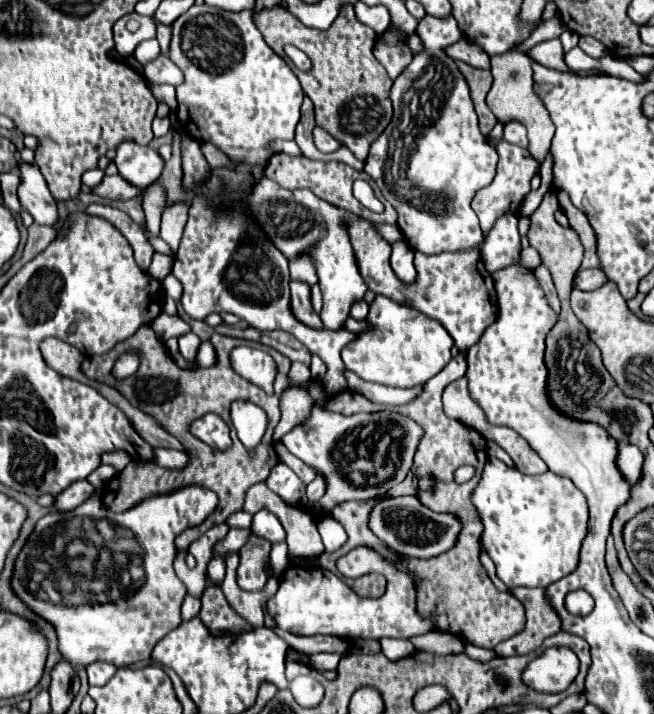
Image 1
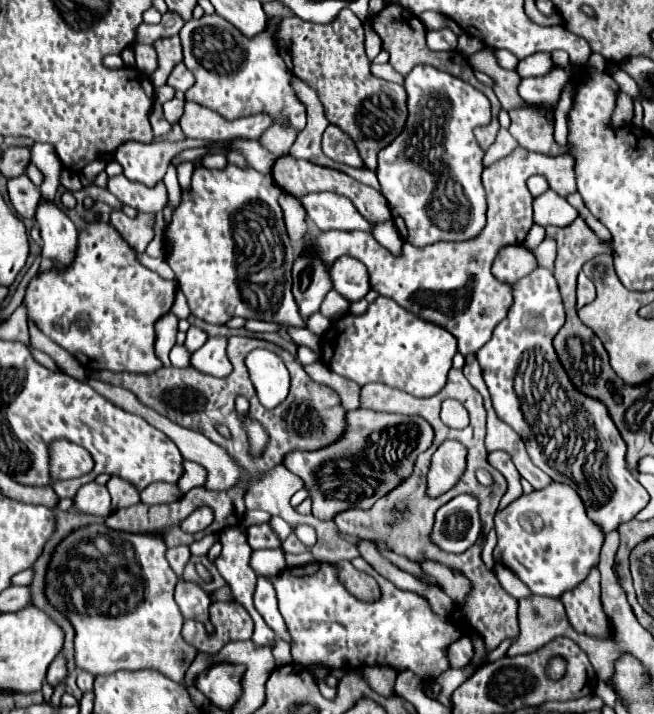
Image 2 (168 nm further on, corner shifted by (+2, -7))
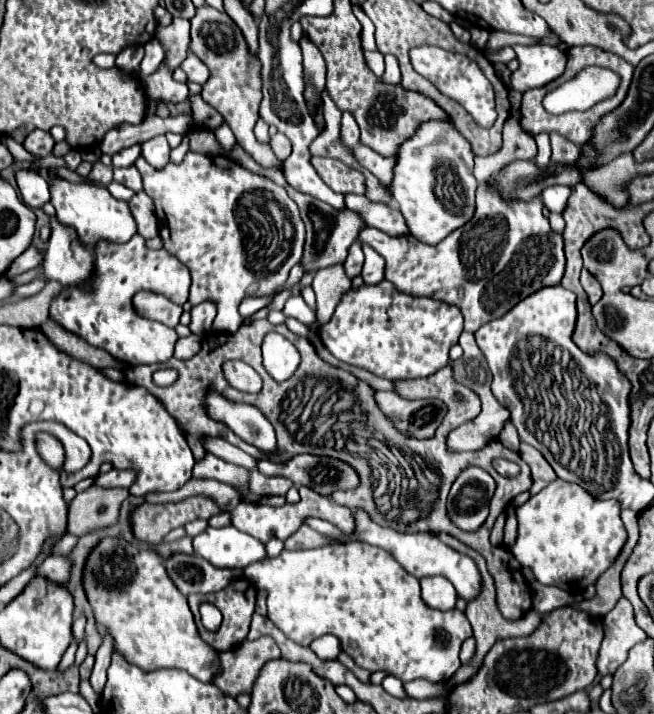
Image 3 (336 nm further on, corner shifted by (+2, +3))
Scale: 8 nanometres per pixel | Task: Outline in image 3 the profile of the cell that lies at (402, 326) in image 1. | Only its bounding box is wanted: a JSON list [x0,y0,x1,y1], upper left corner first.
[320,283,462,379]

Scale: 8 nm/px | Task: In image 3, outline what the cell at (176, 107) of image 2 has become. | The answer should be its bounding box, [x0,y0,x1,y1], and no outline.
[142,61,188,103]

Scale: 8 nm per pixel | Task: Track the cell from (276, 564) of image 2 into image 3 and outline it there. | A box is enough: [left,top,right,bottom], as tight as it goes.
[194,525,266,569]

